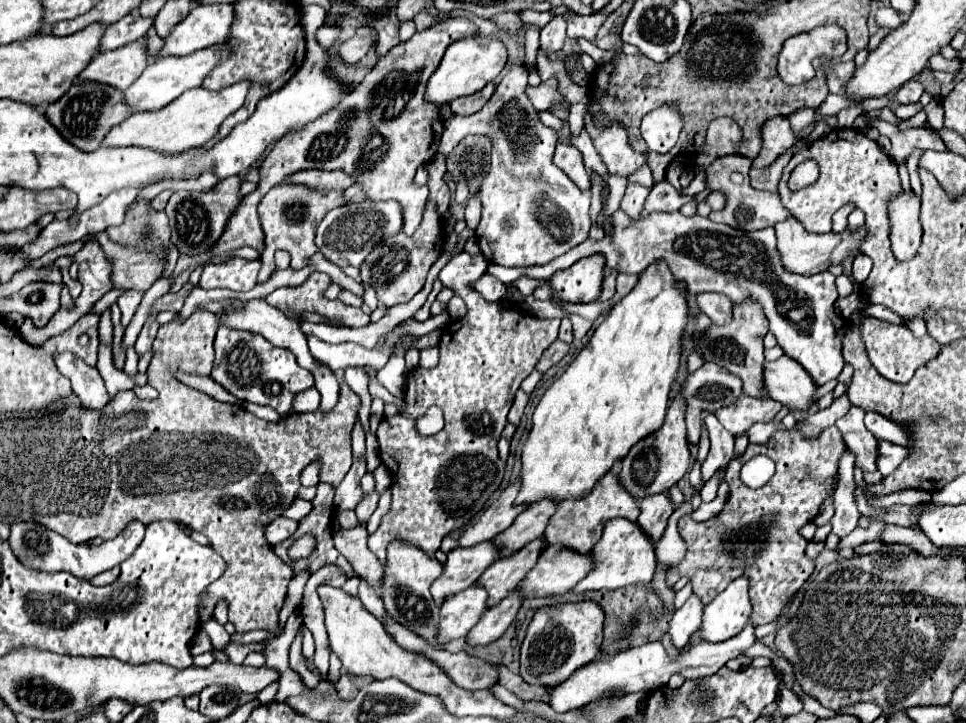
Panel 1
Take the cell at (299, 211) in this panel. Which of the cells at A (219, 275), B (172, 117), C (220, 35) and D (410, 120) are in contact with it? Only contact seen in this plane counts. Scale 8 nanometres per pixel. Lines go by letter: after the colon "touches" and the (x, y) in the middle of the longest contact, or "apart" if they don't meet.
A: touches (259, 270)
B: apart
C: apart
D: touches (258, 214)

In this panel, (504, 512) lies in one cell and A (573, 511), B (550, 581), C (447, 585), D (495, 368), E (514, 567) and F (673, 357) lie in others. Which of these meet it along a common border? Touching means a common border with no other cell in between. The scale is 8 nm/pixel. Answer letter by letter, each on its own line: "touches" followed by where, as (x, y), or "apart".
A: apart
B: apart
C: touches (476, 543)
D: touches (480, 512)
E: apart
F: touches (517, 493)

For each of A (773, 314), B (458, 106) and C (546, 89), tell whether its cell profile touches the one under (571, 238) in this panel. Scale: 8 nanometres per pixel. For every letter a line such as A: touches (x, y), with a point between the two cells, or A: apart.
A: touches (538, 264)
B: touches (478, 110)
C: touches (530, 100)

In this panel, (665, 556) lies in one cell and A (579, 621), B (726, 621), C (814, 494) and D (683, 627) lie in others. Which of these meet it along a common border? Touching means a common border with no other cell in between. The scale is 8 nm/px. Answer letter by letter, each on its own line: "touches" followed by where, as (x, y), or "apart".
A: apart
B: apart
C: touches (684, 547)
D: apart

